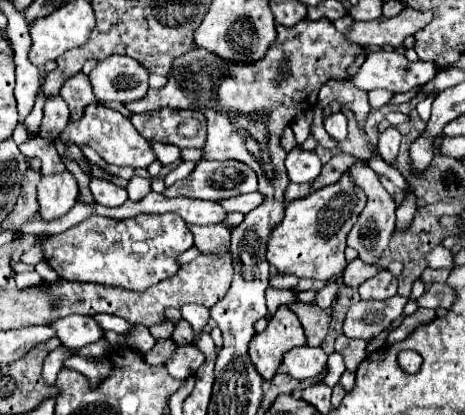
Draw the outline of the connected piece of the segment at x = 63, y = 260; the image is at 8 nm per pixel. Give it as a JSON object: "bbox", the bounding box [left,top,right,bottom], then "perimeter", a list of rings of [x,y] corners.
{"bbox":[36,215,194,291],"perimeter":[[[140,215],[136,219],[88,217],[60,235],[38,235],[36,245],[42,245],[42,255],[48,265],[66,281],[116,285],[134,291],[144,291],[178,271],[176,255],[194,245],[194,235],[188,231],[180,215]]]}

